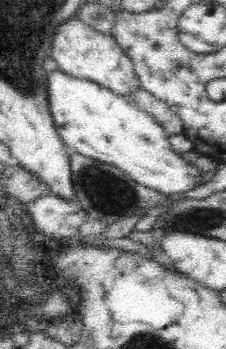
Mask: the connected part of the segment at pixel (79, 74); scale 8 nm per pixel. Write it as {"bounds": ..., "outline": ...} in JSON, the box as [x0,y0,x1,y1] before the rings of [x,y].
{"bounds":[51,17,140,96],"outline":[[[79,17],[62,21],[56,28],[51,41],[51,59],[59,71],[71,77],[94,81],[115,94],[127,96],[140,88],[131,60],[115,43],[111,34],[103,33],[85,25]]]}

